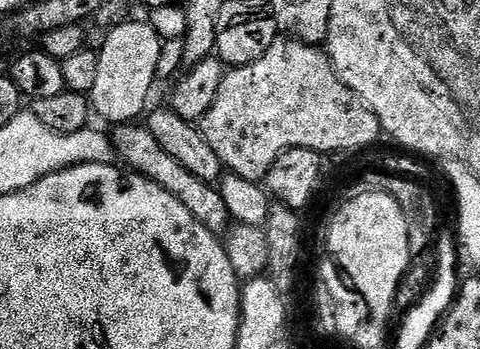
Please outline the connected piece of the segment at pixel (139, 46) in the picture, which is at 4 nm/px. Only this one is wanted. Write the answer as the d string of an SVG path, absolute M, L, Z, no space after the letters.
M142 20L142 22L124 22L120 25L118 25L106 38L102 48L98 50L98 59L100 60L99 63L99 75L96 76L95 81L95 87L93 89L92 94L90 95L91 99L91 107L93 108L93 111L95 112L95 115L98 117L98 115L108 121L112 122L111 125L114 126L123 126L130 123L133 123L134 121L138 120L138 116L143 112L147 102L148 98L150 96L150 92L152 90L152 86L156 84L157 81L157 75L158 75L158 66L159 66L159 58L160 58L160 52L162 51L162 39L159 37L159 35L155 32L154 29L150 26L150 24L147 21Z

